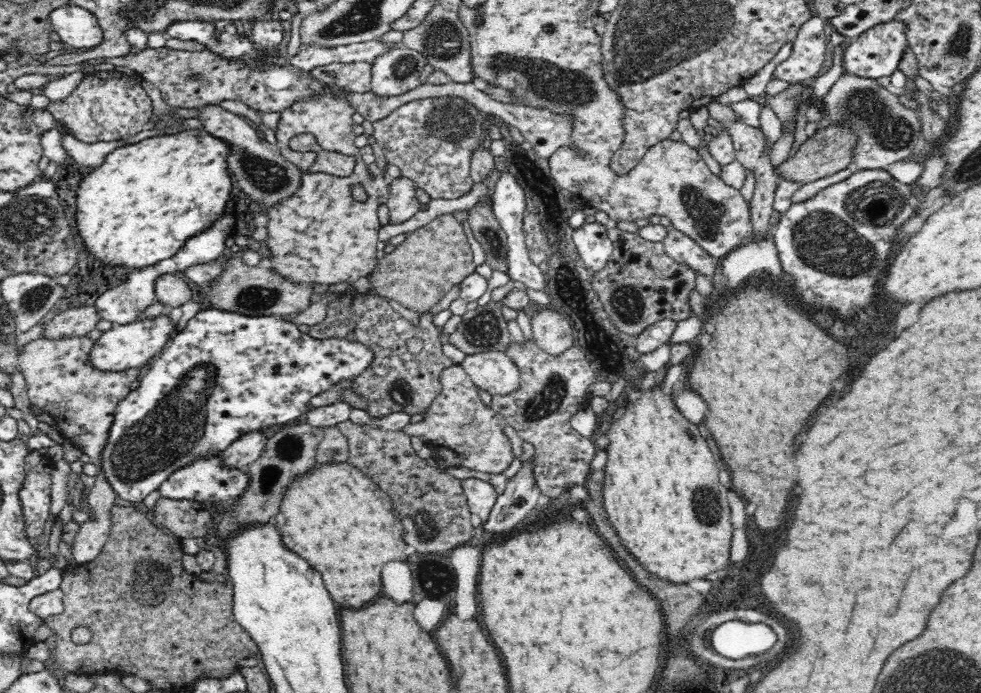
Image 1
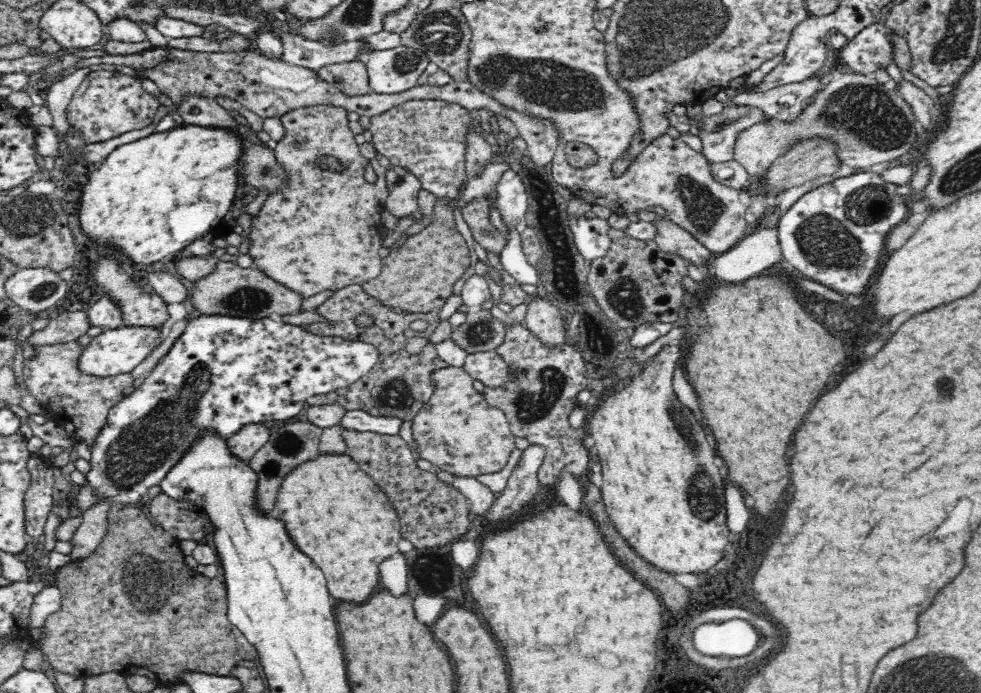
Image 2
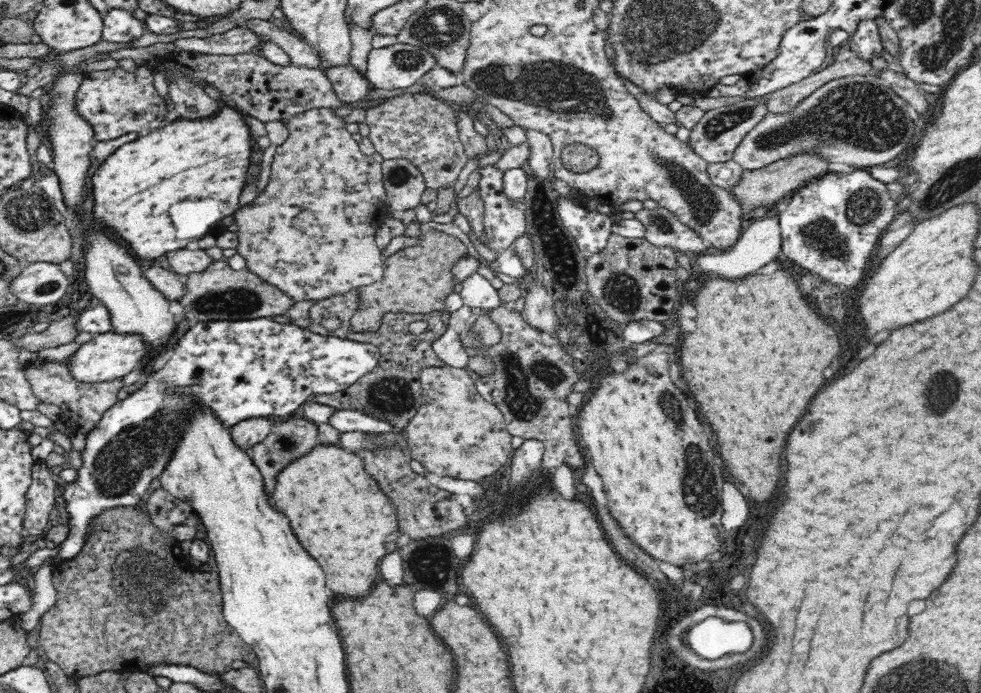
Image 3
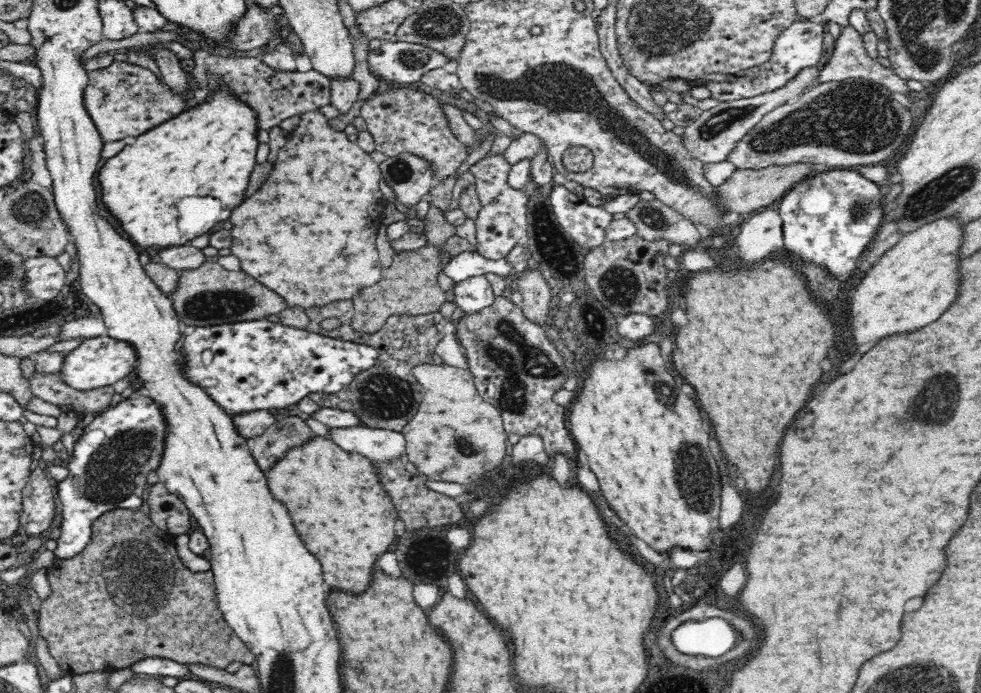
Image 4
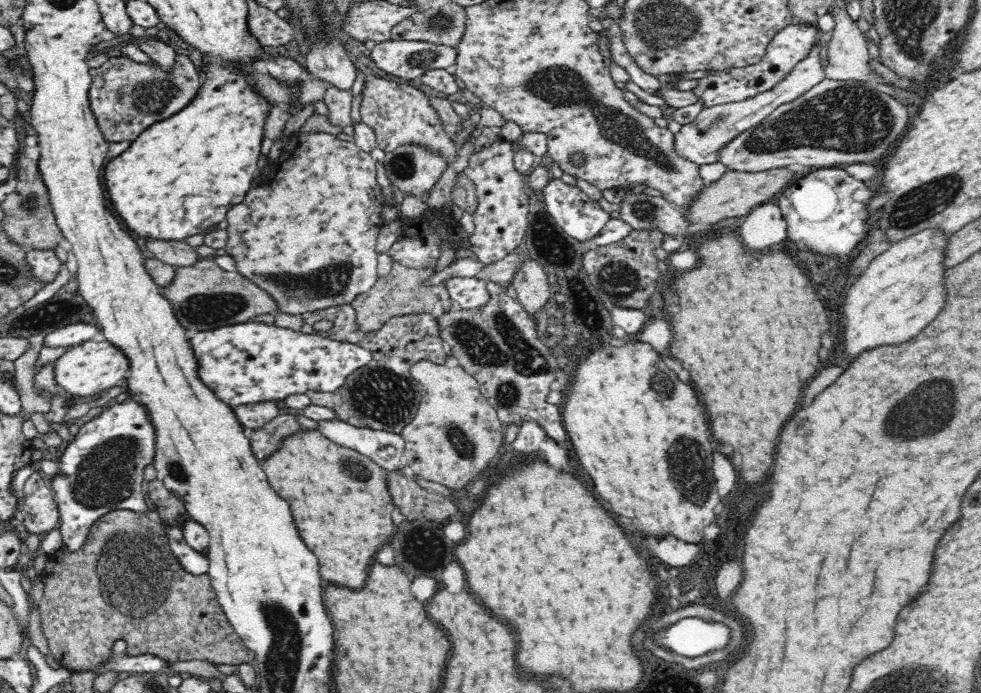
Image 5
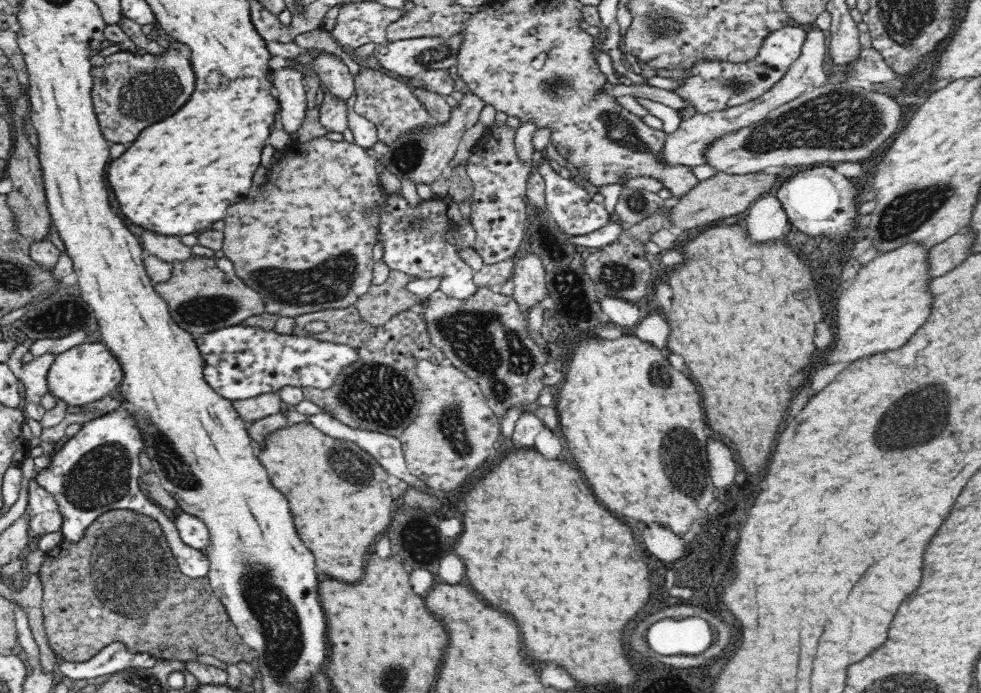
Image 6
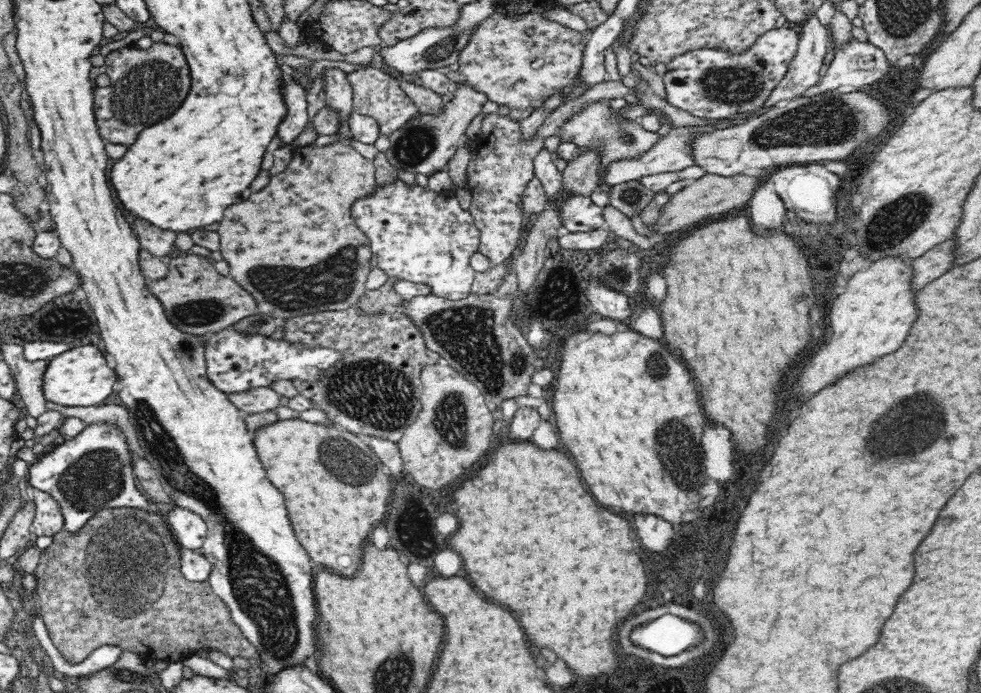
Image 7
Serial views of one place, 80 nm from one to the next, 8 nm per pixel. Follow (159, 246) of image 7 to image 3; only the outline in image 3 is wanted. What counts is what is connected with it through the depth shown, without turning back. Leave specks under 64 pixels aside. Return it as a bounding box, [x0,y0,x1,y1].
[162,246,213,277]

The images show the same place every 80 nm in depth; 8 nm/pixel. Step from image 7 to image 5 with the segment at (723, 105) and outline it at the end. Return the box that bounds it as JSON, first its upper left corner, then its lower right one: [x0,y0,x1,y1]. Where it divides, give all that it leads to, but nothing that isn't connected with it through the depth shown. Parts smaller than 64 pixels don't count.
[692,22,819,108]

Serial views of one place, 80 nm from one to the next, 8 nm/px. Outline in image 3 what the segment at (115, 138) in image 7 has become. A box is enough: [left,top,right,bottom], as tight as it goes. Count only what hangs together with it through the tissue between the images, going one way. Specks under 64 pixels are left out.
[76,66,169,142]

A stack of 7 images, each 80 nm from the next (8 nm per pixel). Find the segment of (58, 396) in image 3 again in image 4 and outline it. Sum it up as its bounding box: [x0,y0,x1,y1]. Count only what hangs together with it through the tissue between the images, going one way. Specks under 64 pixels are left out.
[29,373,114,413]

